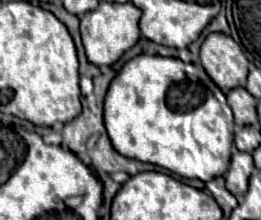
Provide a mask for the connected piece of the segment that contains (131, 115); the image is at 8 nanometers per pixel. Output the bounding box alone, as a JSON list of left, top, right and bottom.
[104,55,234,181]

